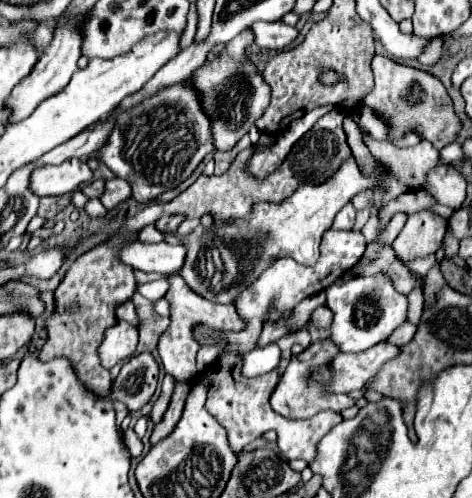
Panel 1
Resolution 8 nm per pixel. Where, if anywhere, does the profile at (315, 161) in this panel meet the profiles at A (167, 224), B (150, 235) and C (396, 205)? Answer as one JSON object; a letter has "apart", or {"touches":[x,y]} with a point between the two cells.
{"A":{"touches":[171,215]},"B":{"touches":[144,226]},"C":"apart"}

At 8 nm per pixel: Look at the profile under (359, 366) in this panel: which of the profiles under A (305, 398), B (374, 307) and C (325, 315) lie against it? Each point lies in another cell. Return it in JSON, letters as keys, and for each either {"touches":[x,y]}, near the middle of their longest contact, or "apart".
{"A":{"touches":[329,377]},"B":{"touches":[362,350]},"C":"apart"}

